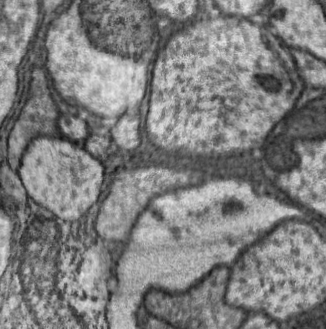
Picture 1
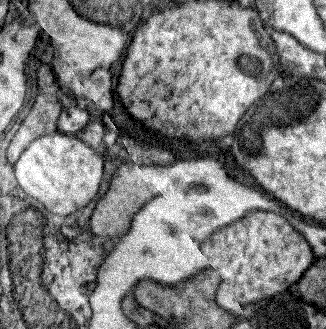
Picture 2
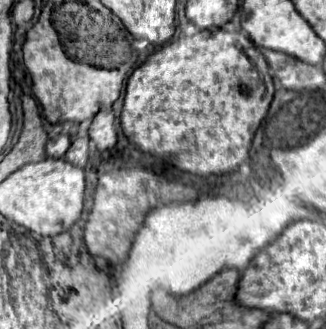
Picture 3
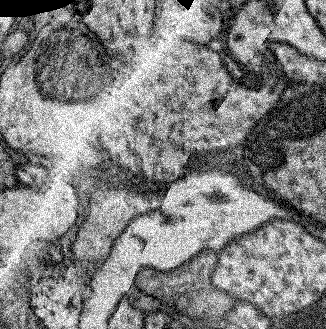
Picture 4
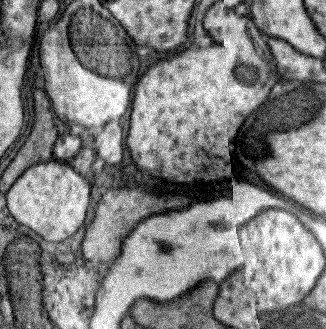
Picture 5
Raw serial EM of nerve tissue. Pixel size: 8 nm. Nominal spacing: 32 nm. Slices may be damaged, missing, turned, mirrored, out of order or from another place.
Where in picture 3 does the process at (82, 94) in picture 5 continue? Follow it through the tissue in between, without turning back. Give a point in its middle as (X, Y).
(72, 91)

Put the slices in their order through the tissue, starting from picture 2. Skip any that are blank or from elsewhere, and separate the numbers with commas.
2, 5, 4, 1, 3

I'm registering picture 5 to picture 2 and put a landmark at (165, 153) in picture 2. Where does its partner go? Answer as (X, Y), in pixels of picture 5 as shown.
(179, 199)

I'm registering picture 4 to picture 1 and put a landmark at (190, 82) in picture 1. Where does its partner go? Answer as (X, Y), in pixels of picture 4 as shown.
(148, 107)

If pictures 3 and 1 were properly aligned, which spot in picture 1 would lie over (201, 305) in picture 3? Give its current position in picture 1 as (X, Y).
(197, 303)

